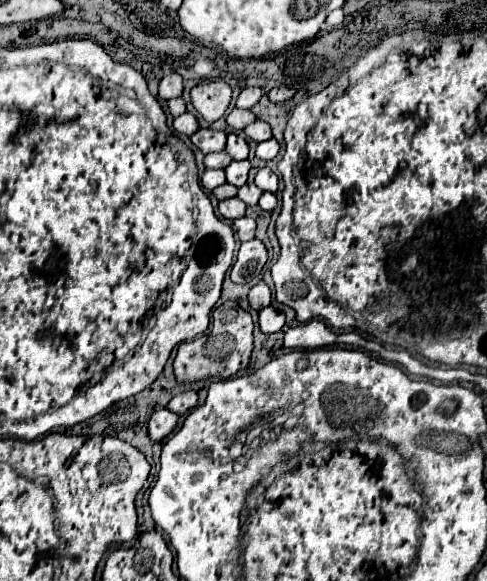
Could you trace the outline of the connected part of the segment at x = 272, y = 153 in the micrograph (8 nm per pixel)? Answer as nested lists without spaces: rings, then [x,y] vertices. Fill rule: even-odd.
[[[266,140],[266,142],[260,142],[258,148],[256,148],[256,156],[262,158],[262,160],[274,160],[278,156],[278,150],[280,150],[280,144],[278,140]]]

